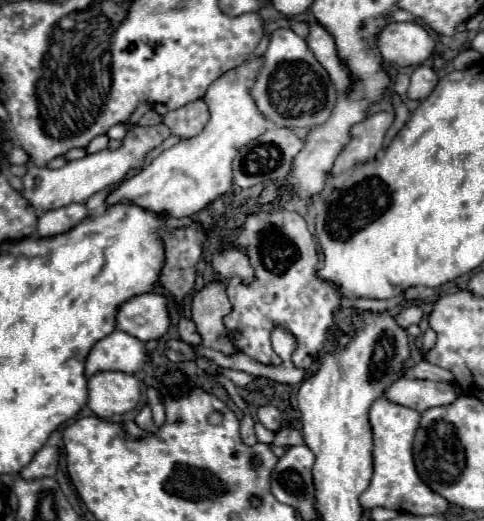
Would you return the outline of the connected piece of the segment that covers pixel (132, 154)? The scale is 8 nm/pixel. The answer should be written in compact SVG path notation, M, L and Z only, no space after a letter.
M165 124L157 126L137 126L127 132L123 138L123 144L115 150L99 150L95 154L87 154L81 160L71 160L59 170L49 170L49 168L35 168L35 165L28 160L26 163L27 174L23 176L23 196L29 200L29 204L41 212L51 210L51 208L61 208L73 202L85 202L89 196L121 182L129 170L139 170L143 168L143 162L147 154L157 148L163 140L169 138L169 128Z

